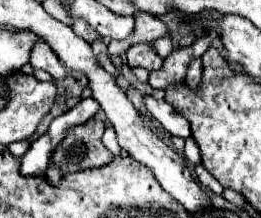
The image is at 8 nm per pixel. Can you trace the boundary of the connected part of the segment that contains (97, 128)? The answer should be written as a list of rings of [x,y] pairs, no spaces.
[[[91,118],[91,122],[85,122],[67,134],[63,146],[59,146],[59,150],[55,150],[51,156],[61,170],[61,176],[85,168],[99,168],[113,160],[113,154],[101,142],[103,130],[105,124],[97,118]]]

